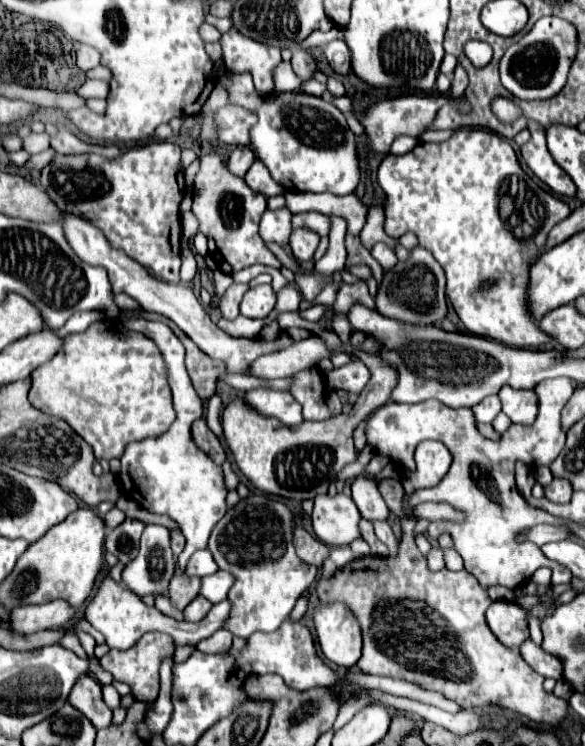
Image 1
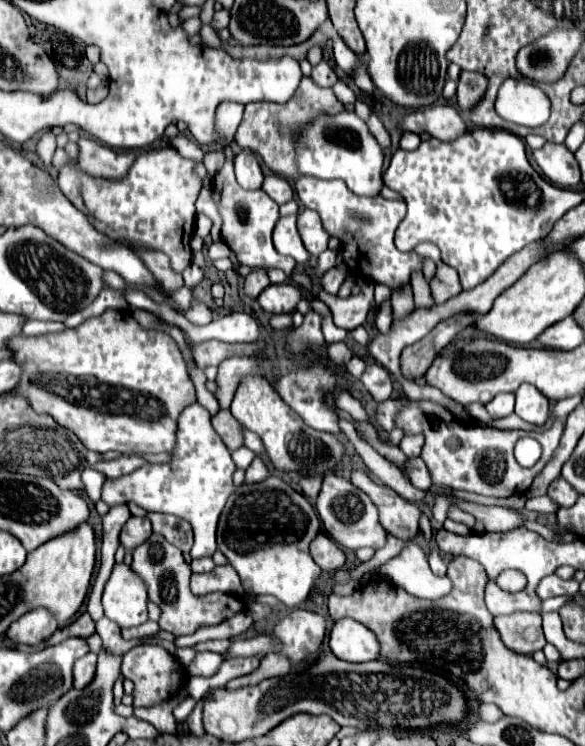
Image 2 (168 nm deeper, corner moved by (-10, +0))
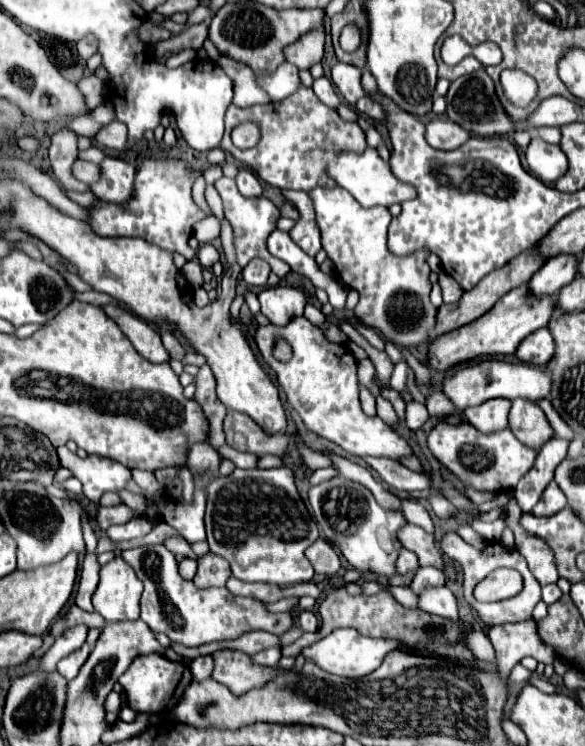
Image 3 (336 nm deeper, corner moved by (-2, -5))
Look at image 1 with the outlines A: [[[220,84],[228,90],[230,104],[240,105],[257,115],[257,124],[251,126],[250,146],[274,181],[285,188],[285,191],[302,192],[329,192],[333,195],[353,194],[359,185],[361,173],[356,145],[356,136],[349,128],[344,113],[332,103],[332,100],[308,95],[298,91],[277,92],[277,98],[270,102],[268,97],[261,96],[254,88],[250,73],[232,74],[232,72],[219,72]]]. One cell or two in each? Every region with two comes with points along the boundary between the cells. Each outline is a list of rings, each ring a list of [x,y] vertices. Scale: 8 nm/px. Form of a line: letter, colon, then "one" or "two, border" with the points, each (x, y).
A: one

